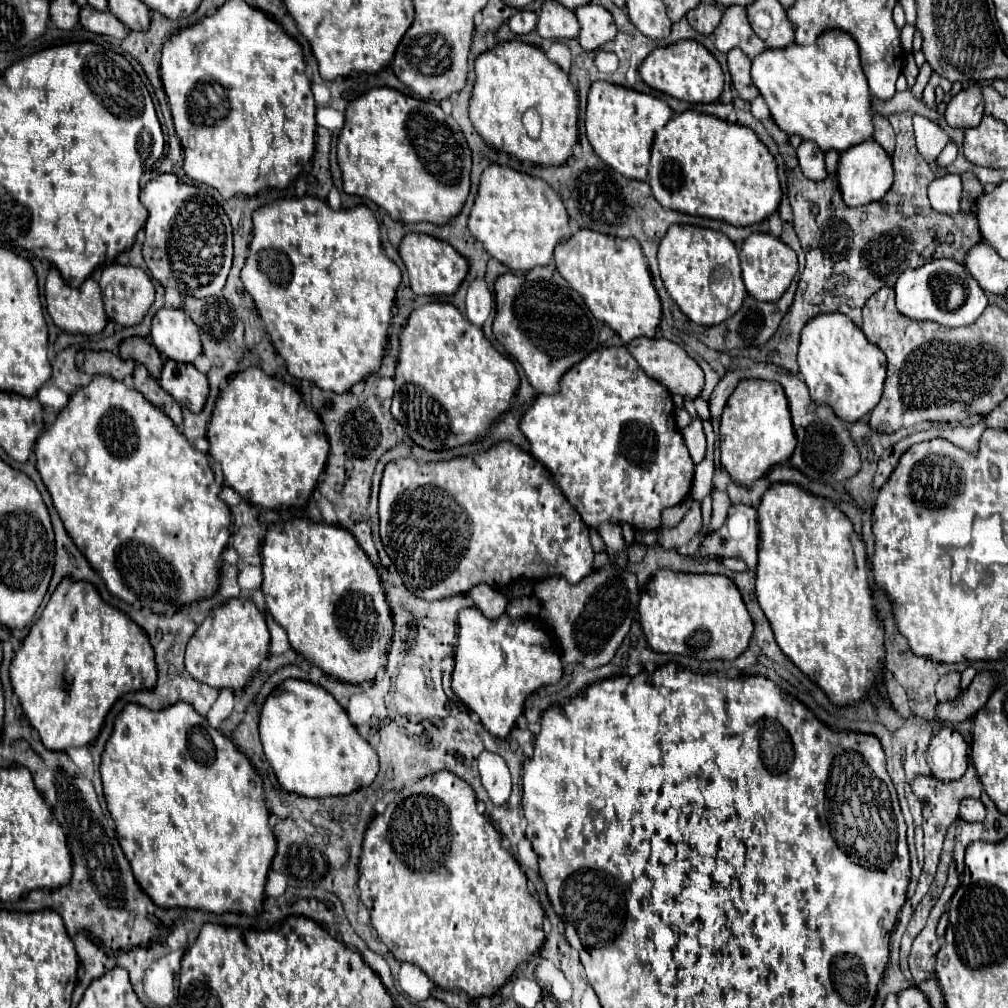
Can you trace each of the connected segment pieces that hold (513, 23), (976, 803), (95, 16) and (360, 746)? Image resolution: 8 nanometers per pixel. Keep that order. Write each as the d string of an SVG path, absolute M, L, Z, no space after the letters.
M518 10L510 20L508 20L508 26L514 34L528 34L536 28L536 20L538 16L530 10Z
M964 798L960 804L960 820L966 822L982 822L986 818L986 808L980 800Z
M90 6L80 8L80 24L90 32L106 34L106 36L114 36L114 38L124 38L128 34L128 28L116 16L112 16L108 10L98 12Z
M288 678L278 684L262 706L258 730L266 760L288 792L310 798L342 796L370 786L378 774L376 752L356 732L344 708L308 680Z

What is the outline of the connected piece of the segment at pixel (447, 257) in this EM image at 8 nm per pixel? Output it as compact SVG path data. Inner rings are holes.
M416 232L406 234L398 246L398 252L406 264L410 276L410 288L416 294L438 294L438 296L454 294L468 272L466 258L462 258L450 244L434 240L434 236L428 234L416 234Z

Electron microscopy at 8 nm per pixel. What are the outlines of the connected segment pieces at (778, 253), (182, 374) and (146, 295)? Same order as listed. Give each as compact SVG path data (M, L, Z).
M754 232L744 240L740 250L740 264L742 264L742 278L748 294L758 298L760 302L776 302L790 286L794 274L798 272L796 252L792 252L790 246L786 246L780 238L762 232Z
M166 360L160 376L160 386L190 412L200 412L208 396L206 374L194 368L194 364Z
M110 264L102 270L100 278L100 290L104 300L104 310L108 318L120 326L134 326L142 322L144 314L148 312L150 304L154 302L154 284L148 278L148 274L136 266L122 266L122 264Z

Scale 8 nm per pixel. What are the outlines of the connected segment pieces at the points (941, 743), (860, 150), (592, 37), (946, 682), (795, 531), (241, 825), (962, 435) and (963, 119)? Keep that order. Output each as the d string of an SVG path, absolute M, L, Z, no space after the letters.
M942 726L930 740L928 752L928 766L932 770L932 776L950 782L962 778L968 766L966 756L966 742L964 738L950 726Z
M866 140L862 144L856 144L856 146L852 146L852 148L848 148L846 152L840 154L836 176L838 176L842 198L848 206L864 206L864 204L876 202L892 186L892 160L890 160L890 154L876 140Z
M586 4L574 10L576 18L580 22L580 36L578 42L584 50L592 52L596 48L600 48L602 44L614 40L616 36L616 24L612 14L598 6L598 4Z
M950 672L936 684L938 702L950 702L960 694L960 672Z
M770 484L756 510L760 530L756 596L780 650L818 684L834 704L844 706L862 700L874 688L884 662L884 630L874 614L864 542L854 532L848 516L832 500L810 494L796 484Z
M178 702L172 704L170 708L164 710L150 710L140 704L126 704L124 710L116 716L114 720L114 730L106 742L106 748L102 752L102 764L100 764L100 774L102 774L102 786L104 786L104 798L110 810L110 816L116 824L116 836L118 842L132 866L134 878L138 880L140 888L152 898L152 902L160 908L196 908L196 910L206 910L206 912L244 912L244 914L258 914L262 910L262 900L264 900L264 884L266 876L270 872L270 864L276 852L276 838L268 826L268 808L262 798L262 778L250 764L250 760L232 744L230 738L226 738L220 730L212 728L206 718L202 718L190 704Z
M986 416L976 422L974 426L960 426L960 428L947 428L943 430L927 430L927 441L935 437L943 437L951 442L954 442L956 446L960 448L966 448L970 452L976 452L978 450L978 444L980 444L980 436L982 432L986 430Z
M970 84L958 96L954 96L946 106L946 122L952 128L976 128L984 116L982 108L982 94L978 84Z

